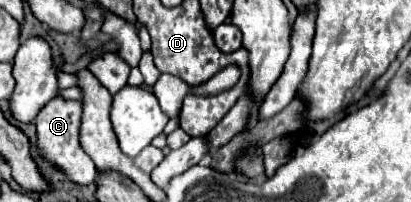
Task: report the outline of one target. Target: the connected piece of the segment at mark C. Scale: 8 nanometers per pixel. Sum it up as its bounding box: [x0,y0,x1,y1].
[35,96,97,184]

